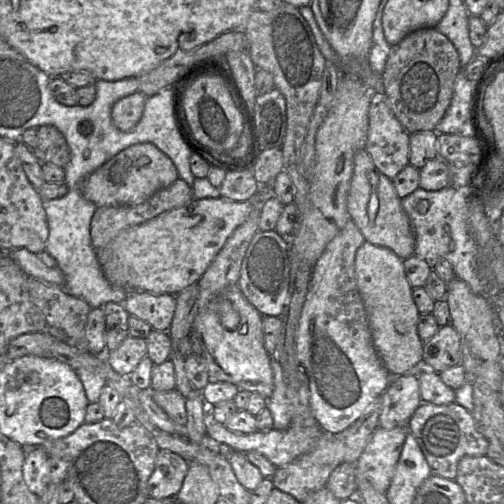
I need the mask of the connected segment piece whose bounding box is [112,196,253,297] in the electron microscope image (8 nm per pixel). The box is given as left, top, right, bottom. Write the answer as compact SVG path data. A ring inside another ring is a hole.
M222 196L219 198L193 199L190 203L183 207L172 209L140 225L128 228L120 232L112 241L112 250L114 255L120 261L121 285L124 286L125 289L151 292L155 294L168 293L176 297L176 295L186 287L197 283L197 281L210 267L218 253L222 250L229 237L240 225L246 221L252 210L253 205L249 201L233 201Z

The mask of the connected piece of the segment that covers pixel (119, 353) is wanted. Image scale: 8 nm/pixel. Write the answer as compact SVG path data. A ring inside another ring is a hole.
M127 336L117 348L106 351L105 360L115 372L129 377L133 369L146 356L146 340Z

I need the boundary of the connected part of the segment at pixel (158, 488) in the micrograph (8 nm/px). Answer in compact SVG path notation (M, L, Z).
M159 449L154 470L148 480L149 497L175 497L188 472L189 463L178 454Z

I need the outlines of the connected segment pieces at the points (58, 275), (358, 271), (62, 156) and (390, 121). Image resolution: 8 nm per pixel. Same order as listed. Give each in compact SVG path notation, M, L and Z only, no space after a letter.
M20 248L7 254L29 277L63 287L64 274L56 261L45 251L33 253Z
M364 242L356 252L355 274L374 347L392 377L422 368L423 341L418 335L419 311L412 297L403 260L391 249Z
M42 125L36 128L37 146L33 154L41 163L54 164L64 168L70 161L70 150L61 132L52 125Z
M373 93L365 150L378 170L393 180L408 164L410 133L395 117L384 93Z

